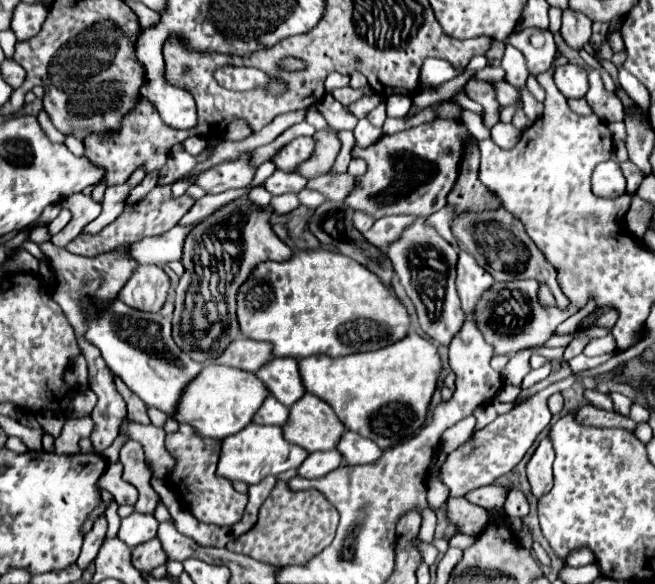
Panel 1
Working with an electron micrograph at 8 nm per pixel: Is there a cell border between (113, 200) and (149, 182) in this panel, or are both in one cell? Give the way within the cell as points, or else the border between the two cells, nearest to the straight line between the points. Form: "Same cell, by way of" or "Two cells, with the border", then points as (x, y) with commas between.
Two cells, with the border (125, 207), (124, 202), (125, 199), (128, 197), (130, 190), (132, 190), (134, 186), (140, 184), (140, 182), (145, 178), (145, 175)

